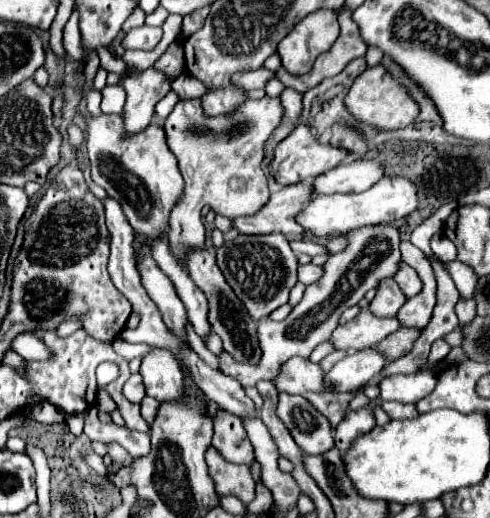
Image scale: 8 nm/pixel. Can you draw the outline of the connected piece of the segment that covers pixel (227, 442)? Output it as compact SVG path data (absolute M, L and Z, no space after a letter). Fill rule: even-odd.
M218 408L218 418L214 418L214 436L212 446L234 464L246 464L252 466L256 462L254 446L250 446L246 438L246 428L242 426L242 420L222 408Z

